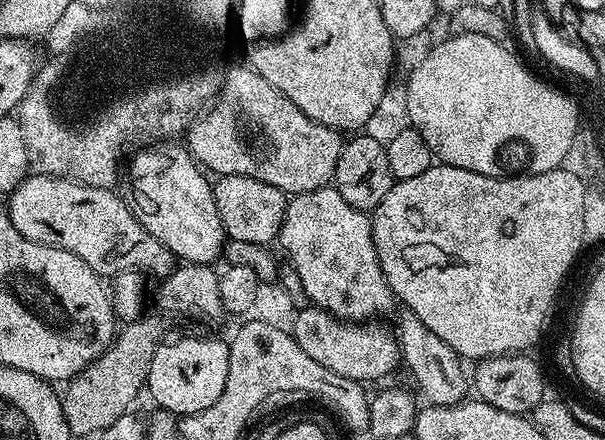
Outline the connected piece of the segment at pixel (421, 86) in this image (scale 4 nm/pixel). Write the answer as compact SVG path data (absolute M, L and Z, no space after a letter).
M450 34L447 37L415 66L406 84L409 127L415 128L420 138L428 142L431 153L443 164L485 176L540 174L563 167L567 163L566 155L576 148L572 129L578 119L569 99L558 95L556 88L549 83L546 85L537 80L505 48L505 43L480 38L480 34Z

